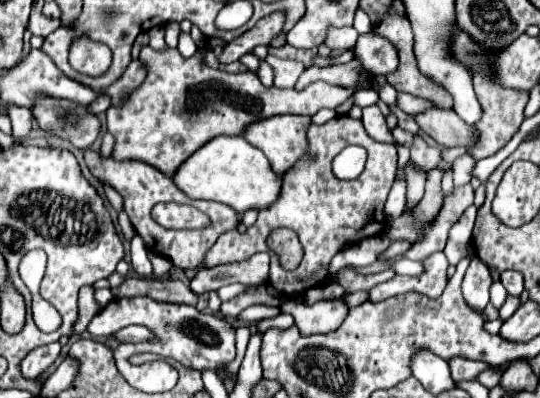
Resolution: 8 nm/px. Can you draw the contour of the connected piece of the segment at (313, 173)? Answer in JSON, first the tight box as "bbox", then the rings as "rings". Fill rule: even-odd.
{"bbox":[202,115,398,299],"rings":[[[338,115],[324,125],[310,125],[308,129],[308,143],[310,153],[314,155],[312,161],[300,161],[290,171],[282,175],[282,197],[268,209],[258,213],[256,223],[246,229],[246,233],[226,231],[218,241],[206,251],[202,267],[216,267],[238,263],[250,259],[260,251],[270,253],[270,275],[268,285],[276,289],[284,299],[300,297],[310,287],[326,285],[330,273],[328,265],[332,257],[346,245],[364,241],[374,235],[382,235],[386,231],[386,197],[396,177],[396,161],[398,153],[392,143],[378,143],[370,139],[364,131],[360,119],[352,119],[348,115]],[[348,145],[362,145],[368,149],[368,161],[362,175],[354,181],[342,181],[332,173],[332,159]],[[370,225],[370,229],[364,229]],[[288,227],[298,233],[300,243],[304,247],[304,259],[296,271],[286,271],[280,265],[278,255],[268,247],[268,235],[278,229]]]}

